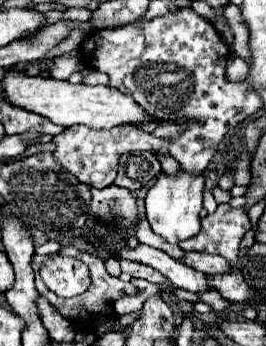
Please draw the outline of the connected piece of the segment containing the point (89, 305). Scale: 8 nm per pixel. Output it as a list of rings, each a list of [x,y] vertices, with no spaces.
[[[73,245],[63,247],[63,249],[59,251],[59,255],[69,255],[69,257],[81,259],[85,265],[89,265],[89,269],[91,269],[91,287],[89,287],[83,295],[77,295],[77,297],[71,297],[71,299],[57,297],[55,293],[51,293],[51,291],[45,287],[45,283],[41,281],[41,277],[39,277],[39,267],[41,267],[41,263],[45,261],[45,255],[33,255],[33,261],[31,261],[31,263],[33,263],[33,271],[35,271],[35,285],[37,285],[37,291],[39,291],[43,297],[47,297],[47,299],[51,301],[51,305],[53,305],[63,317],[67,317],[67,319],[71,319],[71,321],[79,321],[83,329],[87,329],[87,327],[93,329],[97,323],[109,323],[107,319],[113,317],[113,309],[111,309],[113,301],[119,299],[119,297],[123,297],[123,295],[133,295],[133,293],[137,293],[137,289],[135,289],[133,283],[123,283],[119,277],[111,277],[111,275],[105,271],[105,263],[103,263],[101,259],[97,259],[97,257],[89,255],[89,253],[81,253],[81,251],[77,251]]]

